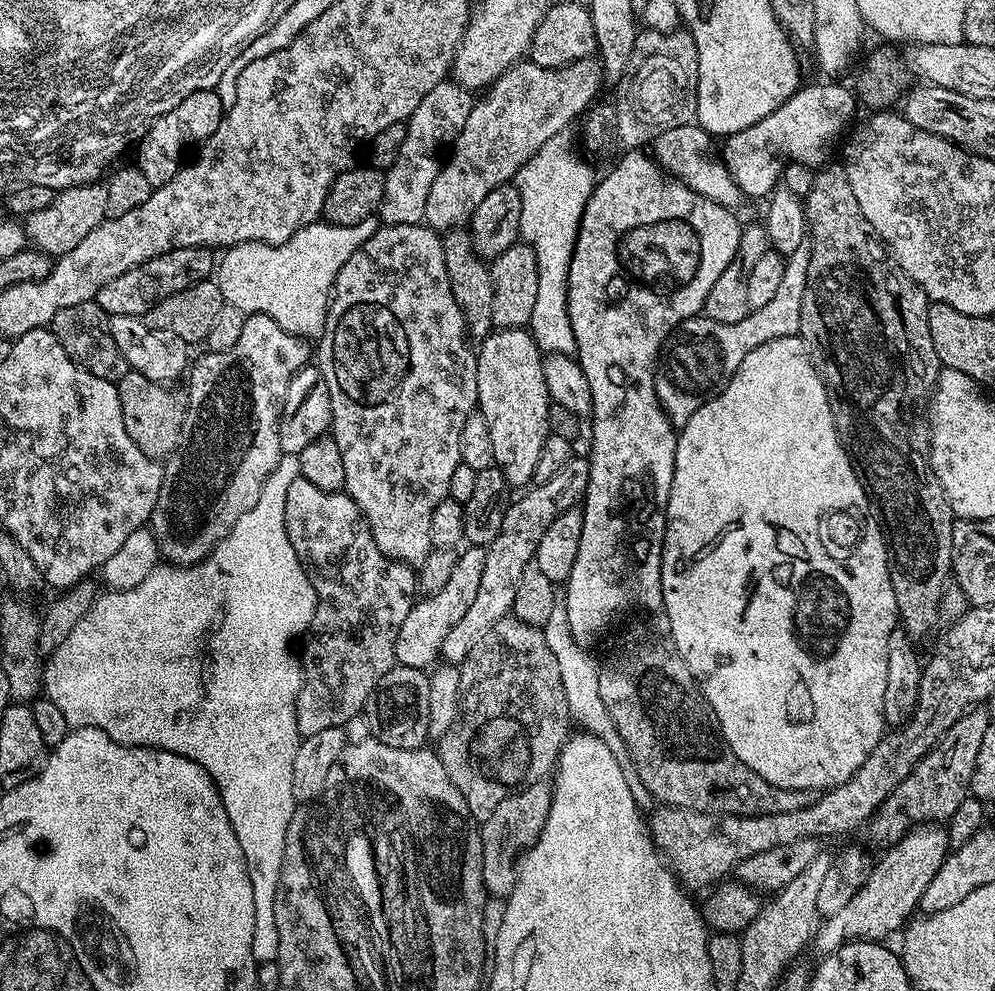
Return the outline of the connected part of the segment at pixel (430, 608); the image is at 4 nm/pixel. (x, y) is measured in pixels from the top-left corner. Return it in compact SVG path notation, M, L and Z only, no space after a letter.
M468 546L465 549L465 552L461 551L456 557L454 574L450 574L450 582L446 582L442 590L417 599L410 614L406 614L406 622L402 622L402 630L398 630L394 646L397 664L431 669L441 659L440 651L442 642L446 642L446 634L450 634L450 630L458 626L462 614L470 610L470 602L474 602L474 594L478 594L478 582L481 581L482 570L486 567L486 551L480 546Z

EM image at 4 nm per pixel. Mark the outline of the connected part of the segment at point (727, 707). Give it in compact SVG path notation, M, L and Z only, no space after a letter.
M799 335L774 338L750 350L732 379L679 429L672 489L664 511L664 549L660 557L663 615L668 617L674 642L686 666L696 675L730 750L734 750L754 774L762 774L766 782L779 788L827 790L844 784L846 778L870 758L870 750L878 746L886 731L882 710L882 698L886 698L886 654L890 634L898 626L898 613L882 525L852 469L851 458L840 445L824 383Z

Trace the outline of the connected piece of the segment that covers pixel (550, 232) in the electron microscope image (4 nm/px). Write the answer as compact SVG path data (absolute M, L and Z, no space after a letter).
M545 146L531 156L517 170L514 183L522 198L522 222L520 235L523 243L530 244L538 262L538 298L534 302L534 314L530 331L536 339L541 353L567 352L575 353L576 343L568 318L568 271L572 261L572 252L576 249L576 236L580 233L580 219L584 216L584 208L596 187L597 177L592 177L592 168L584 160L571 156L568 152L555 152L555 147Z

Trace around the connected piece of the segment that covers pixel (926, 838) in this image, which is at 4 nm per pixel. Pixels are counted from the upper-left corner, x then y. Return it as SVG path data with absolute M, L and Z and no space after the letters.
M922 824L906 833L881 855L884 857L880 861L875 861L870 878L860 887L858 894L850 898L849 904L842 906L838 914L827 917L819 925L814 937L814 948L816 944L820 954L827 954L854 940L880 942L885 939L883 936L891 932L899 933L909 923L908 915L919 909L926 886L930 886L938 874L949 851L948 833L943 827Z

